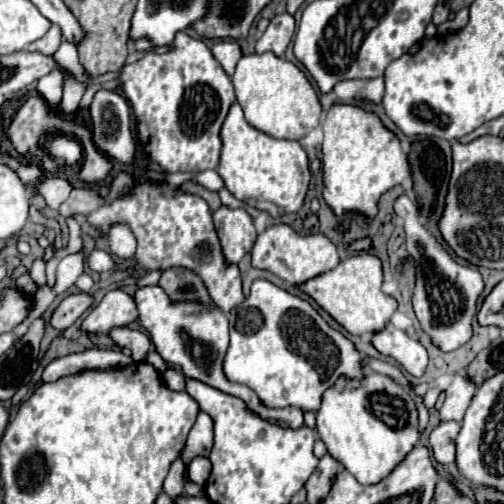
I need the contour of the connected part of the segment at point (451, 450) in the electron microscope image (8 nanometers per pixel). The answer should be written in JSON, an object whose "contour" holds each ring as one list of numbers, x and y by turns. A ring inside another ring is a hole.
{"contour":[[442,421,430,433,430,445,434,451,434,459,438,463,454,463,456,455,456,437,460,431,460,423,456,421]]}

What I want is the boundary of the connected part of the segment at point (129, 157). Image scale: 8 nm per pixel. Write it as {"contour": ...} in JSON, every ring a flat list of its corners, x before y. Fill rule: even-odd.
{"contour":[[98,89,90,103,91,130,98,149,120,163,134,163,134,137,130,133,130,105,118,91]]}

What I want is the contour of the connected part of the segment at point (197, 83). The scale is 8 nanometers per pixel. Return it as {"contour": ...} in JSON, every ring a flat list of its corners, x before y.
{"contour":[[178,33,172,51,166,55,152,53,152,45,148,41,132,41,132,45,140,51,146,51,146,55,126,65,122,71,122,91,126,99,132,105,136,127,138,127,138,139,148,155,148,159,156,161,164,171,176,173,176,171,206,171,216,169,220,159,220,125,230,109,230,105,236,101,234,85,230,83,230,77,224,73,220,63,214,59,212,51,206,47,204,41,192,39,186,33]]}

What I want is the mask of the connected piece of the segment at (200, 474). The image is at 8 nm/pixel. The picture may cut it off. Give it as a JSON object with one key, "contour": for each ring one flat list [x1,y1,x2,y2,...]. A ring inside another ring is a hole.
{"contour":[[194,457,188,463,188,479,190,481,194,481,198,485,204,485,208,475,210,475,210,461,206,457]]}

